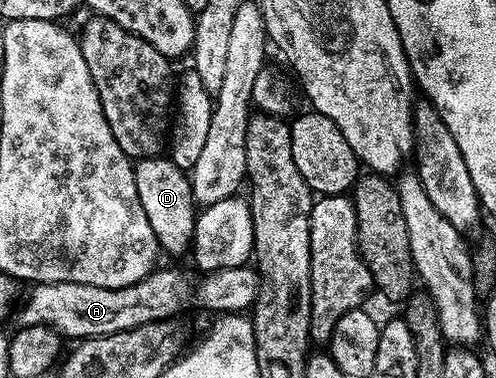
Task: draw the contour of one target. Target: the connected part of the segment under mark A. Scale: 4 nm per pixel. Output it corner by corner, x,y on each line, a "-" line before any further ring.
161,267
155,268
152,272
150,272
147,275
147,277
144,277
138,283
131,284
130,287
124,287
124,288
95,287
91,286
90,284
84,284
84,283
35,284
31,288
33,290
31,291
28,299
25,301
22,309
20,311
19,309
17,310
16,316
18,315
18,321
19,321
17,322
17,324
21,328
24,328
26,326
36,326
36,325
50,326
52,329
56,330
57,333
59,333
61,336
64,336
65,338
70,337
74,339
73,341
81,341
87,337
101,337
102,335
117,334
118,331
132,330
134,327
145,325
148,322
171,320
172,318
179,316
180,314
178,313
182,311
186,311
188,309
193,310
194,308
197,308
198,289
194,286
196,282
195,276
192,277
188,272
182,271
180,269
174,270
174,269
160,269
160,268

